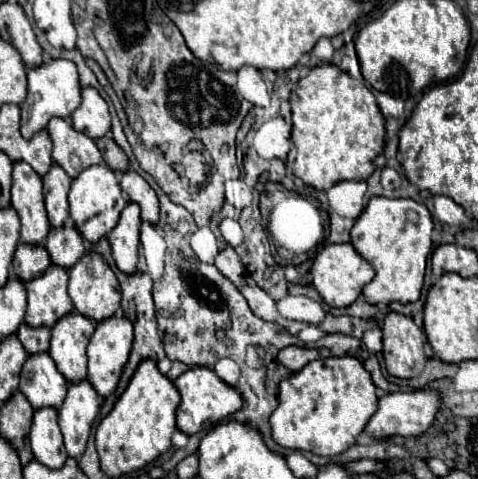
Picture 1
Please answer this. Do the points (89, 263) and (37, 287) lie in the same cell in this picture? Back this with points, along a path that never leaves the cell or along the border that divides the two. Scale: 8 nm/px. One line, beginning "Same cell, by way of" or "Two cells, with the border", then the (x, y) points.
Two cells, with the border (68, 269), (69, 282), (67, 291), (70, 295), (70, 298), (72, 299), (74, 311)

